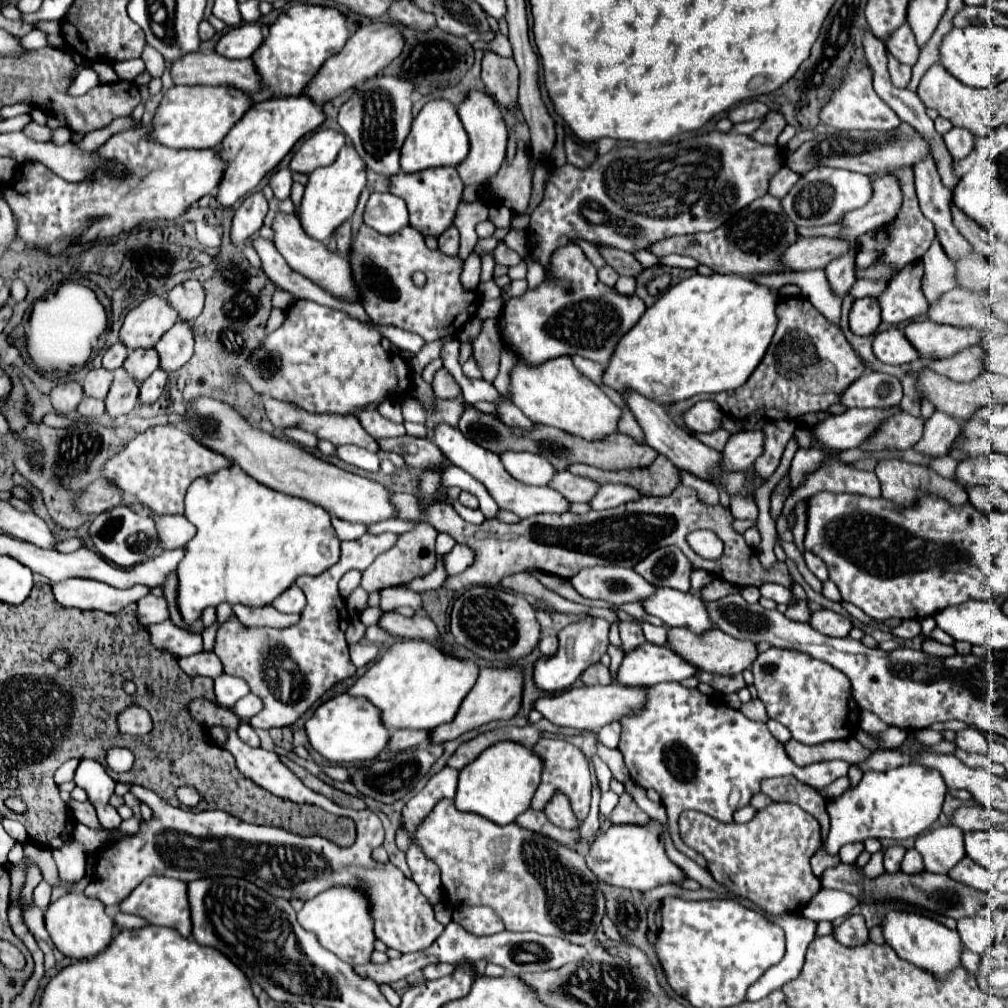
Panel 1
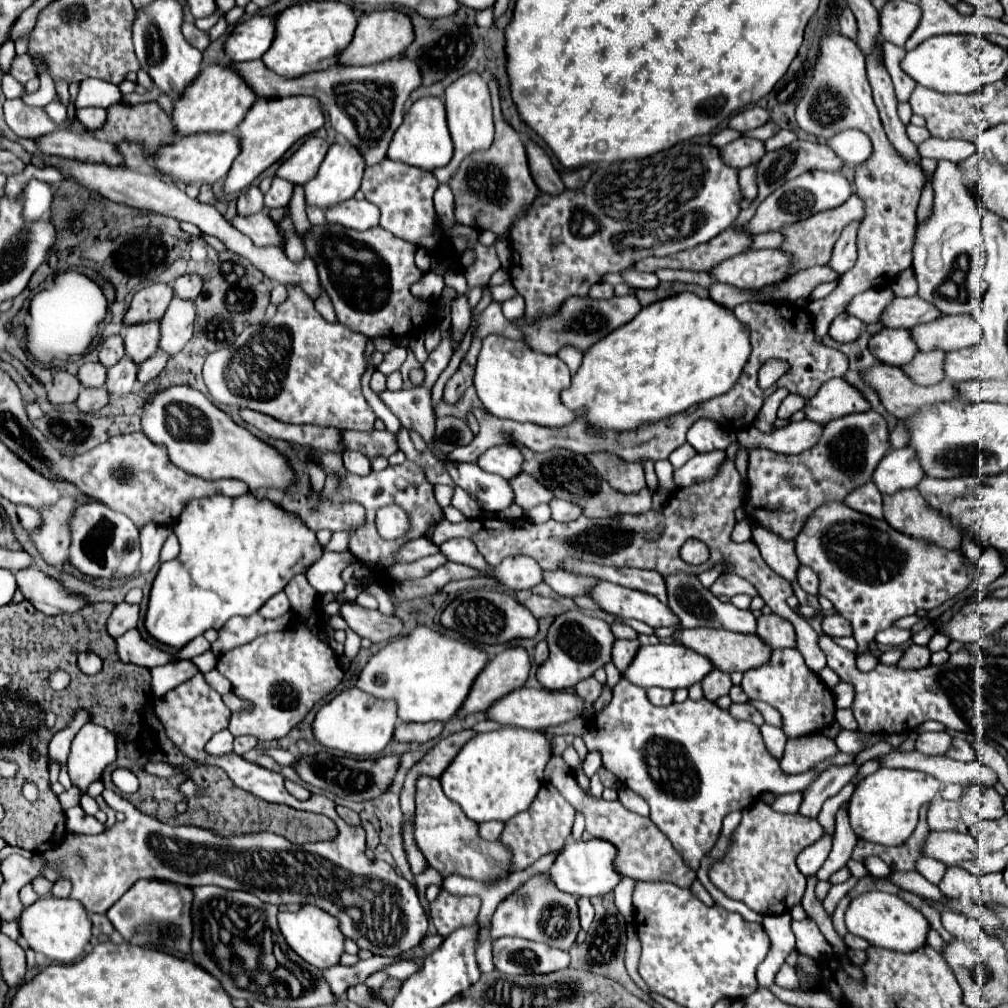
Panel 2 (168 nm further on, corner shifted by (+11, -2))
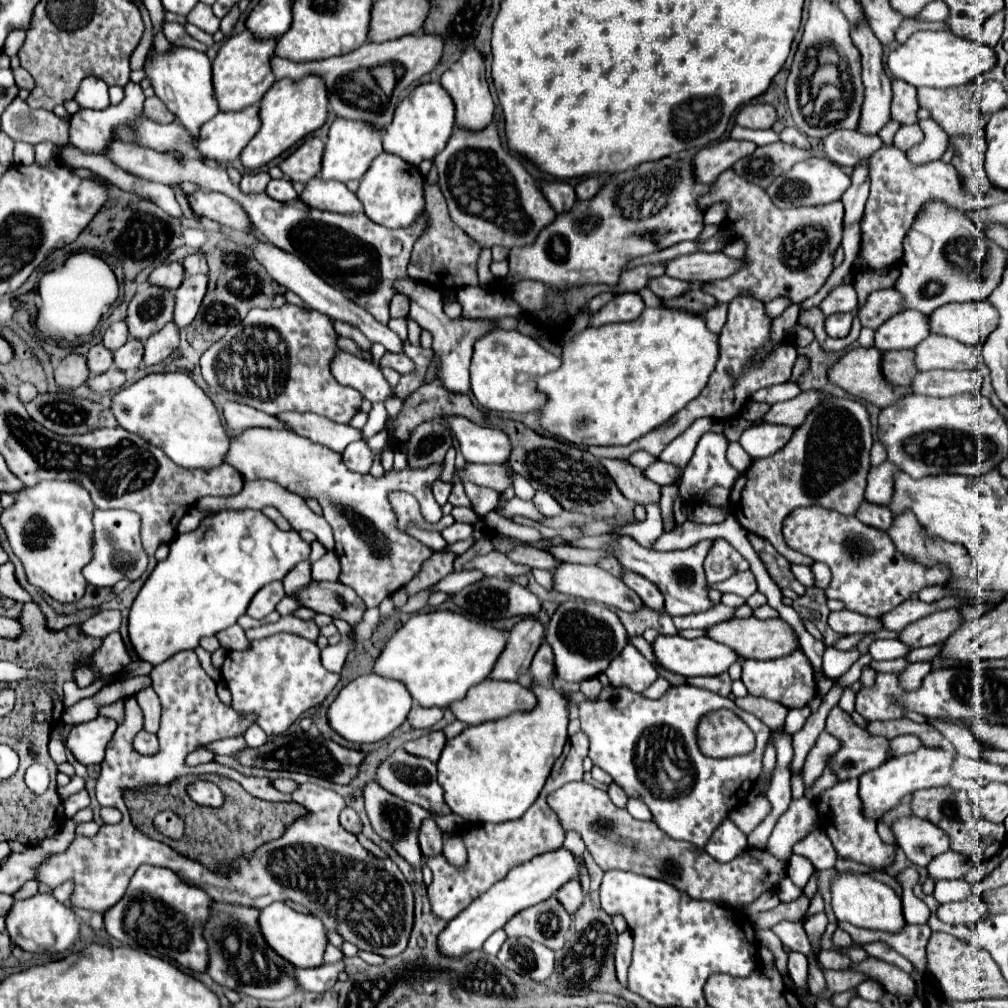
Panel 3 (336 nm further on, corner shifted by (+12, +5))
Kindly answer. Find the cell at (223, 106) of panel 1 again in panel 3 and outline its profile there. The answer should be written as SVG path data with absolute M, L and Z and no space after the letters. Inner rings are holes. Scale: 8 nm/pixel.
M244 30L242 34L234 34L222 44L216 60L212 62L214 92L222 112L242 110L252 104L260 104L268 88L276 82L270 68L270 58L274 56L276 42L278 38L256 38L250 30Z

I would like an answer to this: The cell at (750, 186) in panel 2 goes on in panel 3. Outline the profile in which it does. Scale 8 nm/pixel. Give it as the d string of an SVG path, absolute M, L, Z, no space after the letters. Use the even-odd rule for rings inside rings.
M726 170L716 178L710 192L700 196L700 210L708 210L714 204L728 204L724 228L732 230L736 238L744 240L744 266L724 280L712 280L702 284L704 294L714 296L718 302L728 304L736 296L752 296L760 302L770 302L778 296L788 298L792 304L800 304L814 296L834 266L834 252L842 242L842 202L812 208L780 210L768 200L764 188L744 182L732 170Z

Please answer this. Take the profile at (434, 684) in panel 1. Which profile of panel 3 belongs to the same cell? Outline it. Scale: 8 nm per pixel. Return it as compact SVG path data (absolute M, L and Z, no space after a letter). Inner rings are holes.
M434 610L410 616L410 620L388 640L380 660L376 660L374 672L404 682L416 704L424 708L446 708L462 700L470 686L490 676L504 646L506 636L502 630L468 620L458 612Z

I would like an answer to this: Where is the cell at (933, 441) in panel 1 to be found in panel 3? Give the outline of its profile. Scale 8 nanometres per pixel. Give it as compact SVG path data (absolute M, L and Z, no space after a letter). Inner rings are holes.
M884 462L868 474L868 486L864 494L866 502L888 506L888 500L892 498L892 472L898 472L898 468L892 466L892 462Z

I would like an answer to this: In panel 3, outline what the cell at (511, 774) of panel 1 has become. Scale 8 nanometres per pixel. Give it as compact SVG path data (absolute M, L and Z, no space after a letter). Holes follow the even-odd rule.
M544 642L530 666L536 706L506 718L466 726L446 742L438 760L438 782L452 814L470 822L508 822L520 818L540 794L546 778L568 740L568 696L554 688L554 654Z

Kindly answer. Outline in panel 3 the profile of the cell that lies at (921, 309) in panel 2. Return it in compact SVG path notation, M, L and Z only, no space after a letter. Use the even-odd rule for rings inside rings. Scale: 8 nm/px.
M894 288L876 290L866 298L864 306L858 308L858 318L862 326L876 330L882 322L894 316L894 312L902 312L902 310L904 308L900 308L900 292L896 292Z

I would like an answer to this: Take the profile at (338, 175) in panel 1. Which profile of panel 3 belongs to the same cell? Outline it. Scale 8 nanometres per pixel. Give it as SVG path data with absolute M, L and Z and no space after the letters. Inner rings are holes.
M336 118L330 126L330 132L328 132L328 142L326 142L326 148L324 148L320 178L340 180L340 182L360 180L364 176L364 172L370 168L372 160L382 152L382 140L380 138L382 138L380 128L376 128L368 122Z

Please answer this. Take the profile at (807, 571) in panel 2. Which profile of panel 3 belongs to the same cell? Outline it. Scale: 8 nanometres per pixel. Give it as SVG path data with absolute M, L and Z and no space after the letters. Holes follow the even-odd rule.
M822 562L812 564L812 572L814 572L814 576L816 576L816 586L818 586L818 588L826 588L826 586L830 584L832 574L830 574L830 568L828 568L826 564L822 564Z

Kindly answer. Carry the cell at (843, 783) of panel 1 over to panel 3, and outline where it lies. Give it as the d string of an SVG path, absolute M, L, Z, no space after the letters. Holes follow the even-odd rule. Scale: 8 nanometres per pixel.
M748 796L744 800L744 804L740 804L738 808L734 808L730 812L730 820L744 832L750 834L766 816L770 814L770 802L766 798L758 798L758 796Z

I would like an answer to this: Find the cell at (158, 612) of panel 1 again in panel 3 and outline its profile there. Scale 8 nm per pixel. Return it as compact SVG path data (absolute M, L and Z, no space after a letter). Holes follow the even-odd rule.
M102 610L80 624L80 630L86 636L94 636L94 638L104 638L110 632L116 632L118 628L120 628L120 612L118 610Z

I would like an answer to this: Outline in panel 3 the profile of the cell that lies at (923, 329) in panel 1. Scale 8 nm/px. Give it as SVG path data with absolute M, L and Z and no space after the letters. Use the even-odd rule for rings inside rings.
M988 300L966 302L966 304L946 304L930 316L930 330L952 338L976 338L964 340L970 346L982 346L992 330L998 326L998 312Z

